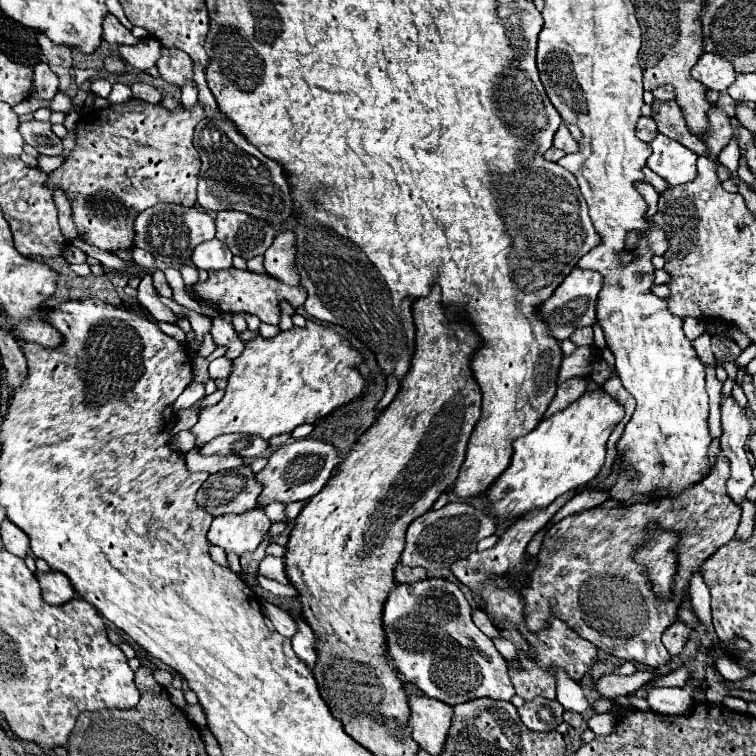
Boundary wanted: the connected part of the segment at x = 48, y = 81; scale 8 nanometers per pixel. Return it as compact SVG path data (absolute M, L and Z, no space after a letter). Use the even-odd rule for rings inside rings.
M40 62L34 66L34 98L40 100L52 100L54 94L58 92L58 76L48 68L48 64Z

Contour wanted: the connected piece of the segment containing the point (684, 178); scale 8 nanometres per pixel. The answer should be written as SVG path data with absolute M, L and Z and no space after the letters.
M658 134L652 142L652 156L648 158L648 166L660 174L670 186L690 182L696 176L696 160L698 154L680 142Z

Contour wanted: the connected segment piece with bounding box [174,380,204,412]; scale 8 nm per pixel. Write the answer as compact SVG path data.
M192 382L180 396L178 396L178 400L174 402L174 408L176 408L176 412L182 412L182 410L186 410L186 408L190 408L196 400L200 400L204 396L204 386L200 384L200 382Z

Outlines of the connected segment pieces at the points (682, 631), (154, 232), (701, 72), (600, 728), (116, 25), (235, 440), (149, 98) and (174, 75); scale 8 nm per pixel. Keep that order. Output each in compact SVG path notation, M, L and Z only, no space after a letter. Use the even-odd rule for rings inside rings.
M674 622L672 626L668 626L664 630L664 636L662 636L662 642L666 646L666 650L672 654L672 656L678 656L686 644L690 636L690 628L684 624L684 622Z
M156 204L144 210L136 218L136 246L148 250L158 262L166 266L180 268L184 264L192 264L192 252L198 244L212 240L216 234L216 222L210 214L200 212L198 208L184 208L176 204Z
M702 54L696 66L692 68L692 78L702 82L710 90L726 90L736 78L734 66L718 54Z
M606 712L606 714L594 714L590 720L588 720L588 726L592 732L596 732L598 736L600 734L612 734L614 728L616 728L616 718L614 714Z
M110 14L110 16L104 16L104 40L110 42L110 44L136 44L138 40L132 36L132 32L120 24L120 20Z
M226 434L226 436L210 440L202 448L198 448L198 452L202 456L236 454L236 456L242 456L242 458L258 458L266 452L268 446L270 446L268 440L254 436L254 434Z
M144 82L132 84L132 94L134 94L134 98L144 100L144 102L150 102L150 104L158 104L160 98L162 98L162 94L154 86L144 84Z
M162 48L162 56L156 62L156 66L160 70L160 76L178 88L182 88L188 82L194 82L194 72L192 72L194 62L184 50Z

